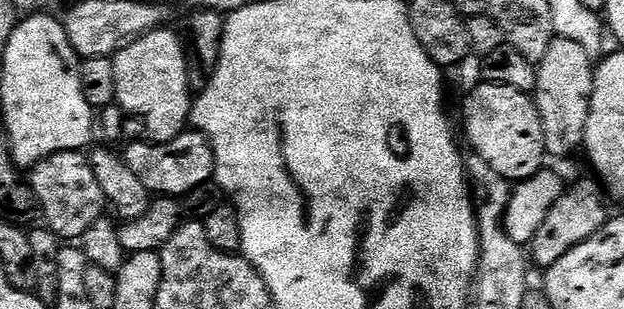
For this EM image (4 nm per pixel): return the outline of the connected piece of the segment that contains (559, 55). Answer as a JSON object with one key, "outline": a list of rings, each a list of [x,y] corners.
{"outline":[[[555,38],[548,54],[538,65],[538,77],[532,93],[544,126],[546,151],[551,157],[570,156],[583,147],[588,126],[588,110],[594,89],[595,61],[576,42]]]}

